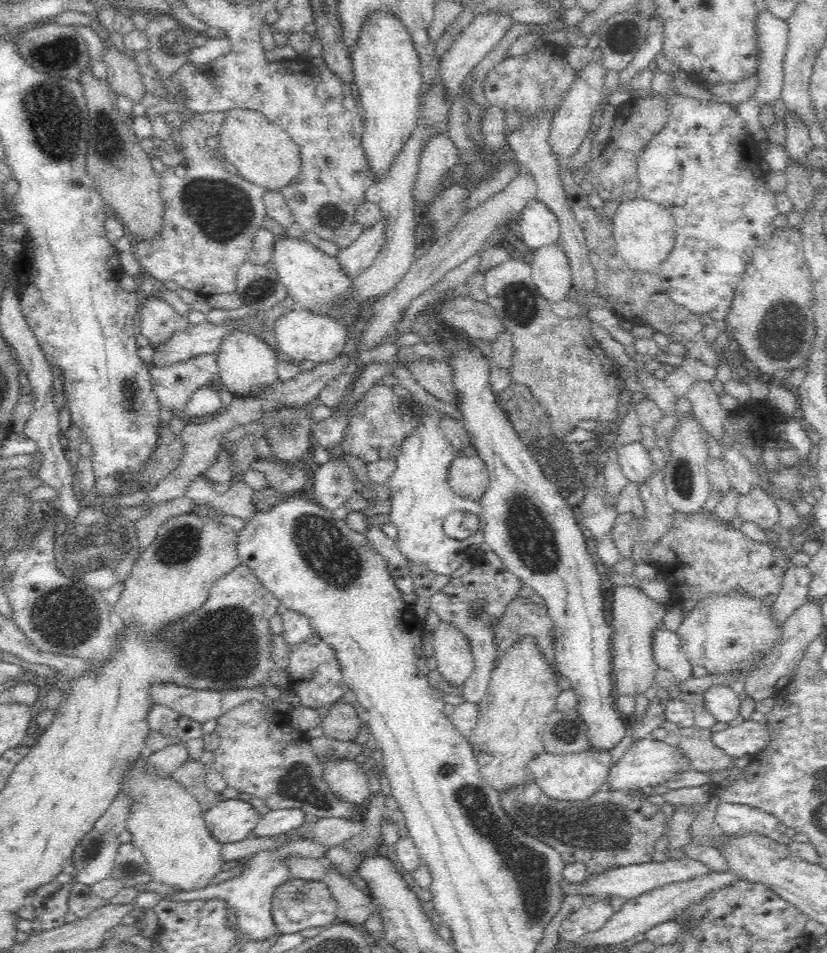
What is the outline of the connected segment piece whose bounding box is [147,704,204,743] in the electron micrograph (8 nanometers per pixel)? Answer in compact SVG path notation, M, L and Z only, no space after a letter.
M154 704L147 714L150 730L160 732L167 738L178 737L181 742L186 743L188 740L204 737L201 724L177 714L170 707Z

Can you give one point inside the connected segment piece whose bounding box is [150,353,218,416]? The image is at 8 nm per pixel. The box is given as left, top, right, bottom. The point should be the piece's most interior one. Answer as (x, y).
(174, 385)

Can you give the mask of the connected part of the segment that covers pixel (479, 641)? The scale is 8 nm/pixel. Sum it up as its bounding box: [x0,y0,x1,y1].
[428,551,522,705]

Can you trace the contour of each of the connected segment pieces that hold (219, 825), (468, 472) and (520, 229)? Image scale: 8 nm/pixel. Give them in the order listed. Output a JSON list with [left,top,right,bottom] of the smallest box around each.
[[204,798,260,845],[447,455,489,503],[514,198,560,253]]

